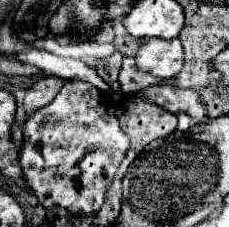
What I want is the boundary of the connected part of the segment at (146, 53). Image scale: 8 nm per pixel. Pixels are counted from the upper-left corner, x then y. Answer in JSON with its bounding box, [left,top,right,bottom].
[136,38,184,78]

